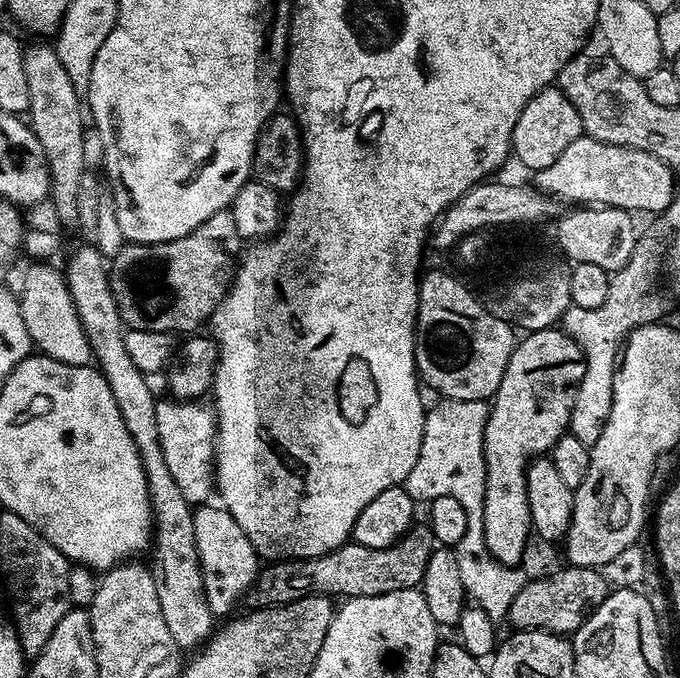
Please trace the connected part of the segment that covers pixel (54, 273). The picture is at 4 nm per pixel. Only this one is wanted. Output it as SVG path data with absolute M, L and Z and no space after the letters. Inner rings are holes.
M32 262L24 272L24 281L18 287L18 299L22 310L22 322L26 322L26 330L30 334L33 345L43 355L54 358L58 362L66 362L66 366L91 365L93 363L90 342L82 330L82 322L78 318L78 310L74 310L74 298L70 298L68 284L64 273L52 262Z

